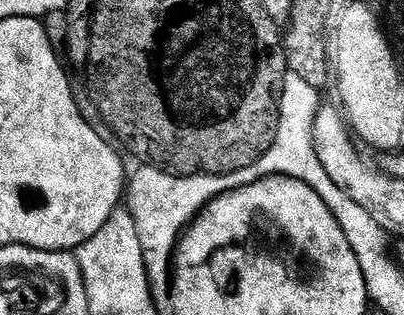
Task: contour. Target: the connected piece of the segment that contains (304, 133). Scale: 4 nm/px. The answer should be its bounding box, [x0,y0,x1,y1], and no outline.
[198,71,354,227]

